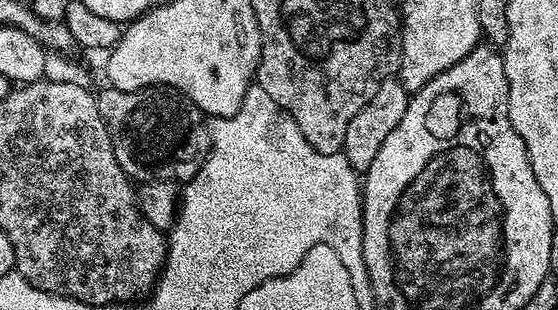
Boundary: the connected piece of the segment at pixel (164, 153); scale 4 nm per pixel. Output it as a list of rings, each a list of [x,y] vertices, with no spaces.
[[[109,86],[103,88],[103,92],[99,91],[96,96],[100,118],[104,118],[106,129],[112,138],[112,150],[116,154],[116,162],[120,162],[120,166],[131,181],[185,182],[191,180],[202,169],[202,163],[210,152],[210,128],[207,117],[183,92],[165,86],[137,88],[127,92]]]

